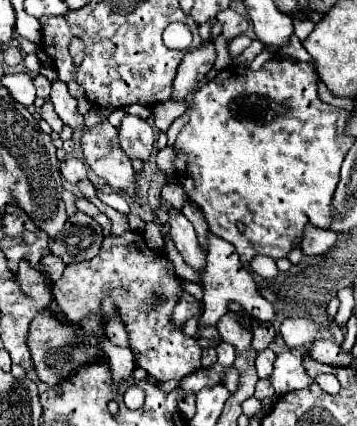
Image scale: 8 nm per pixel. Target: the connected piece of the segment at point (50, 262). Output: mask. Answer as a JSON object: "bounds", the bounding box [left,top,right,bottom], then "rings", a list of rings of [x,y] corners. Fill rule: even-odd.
{"bounds":[38,254,66,282],"rings":[[[48,254],[48,256],[44,256],[42,260],[40,260],[40,264],[38,264],[54,282],[62,276],[62,270],[66,268],[66,264],[58,258],[58,256],[54,256],[54,254]]]}

